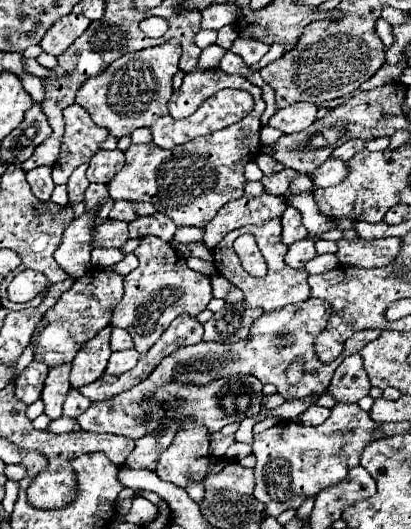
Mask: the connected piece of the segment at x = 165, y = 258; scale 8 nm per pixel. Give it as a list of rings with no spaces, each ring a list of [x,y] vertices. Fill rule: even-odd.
[[[152,235],[142,237],[136,247],[136,257],[140,265],[124,277],[124,297],[116,305],[110,325],[126,329],[134,339],[134,349],[144,355],[174,317],[182,313],[196,317],[206,309],[212,299],[212,285],[208,277],[188,269],[184,257],[180,257],[166,241]]]

